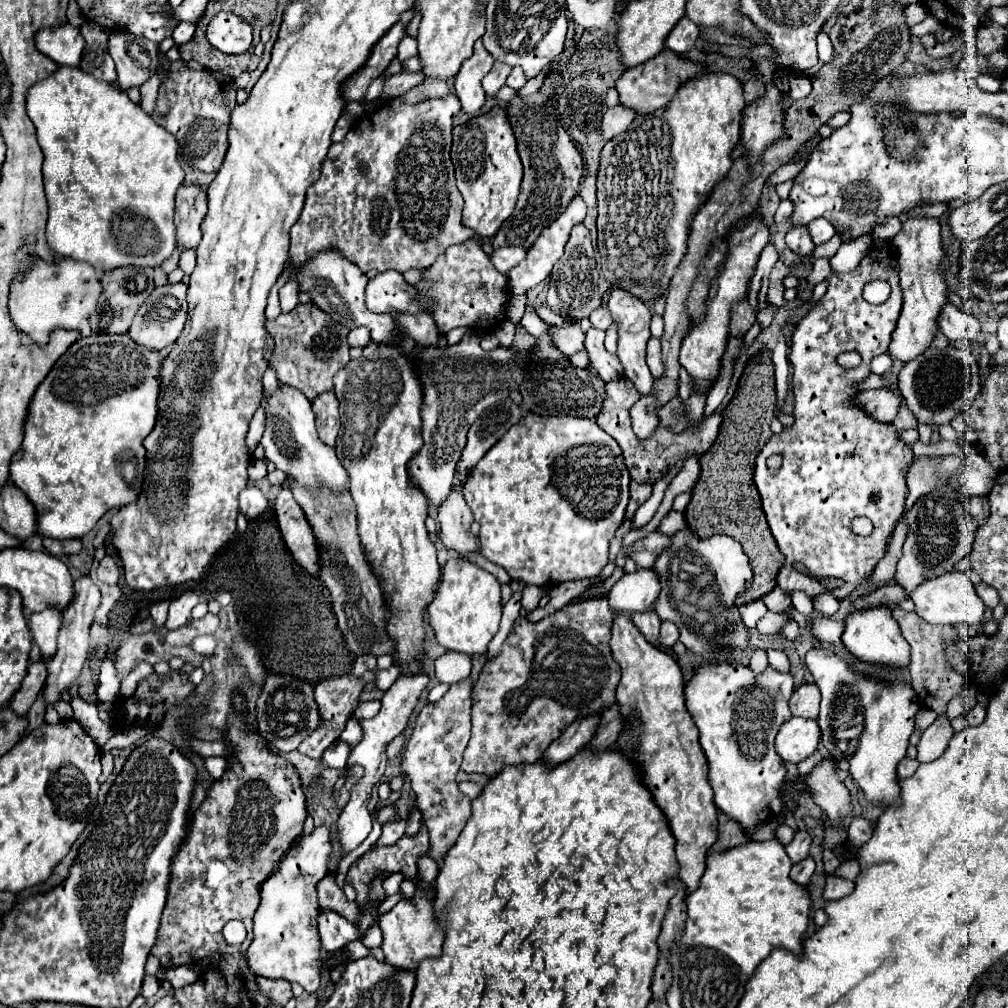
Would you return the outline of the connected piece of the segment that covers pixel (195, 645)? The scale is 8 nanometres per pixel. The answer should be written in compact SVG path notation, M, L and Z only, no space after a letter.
M204 635L204 637L196 637L192 641L192 649L200 655L212 655L216 647L216 639L212 635Z

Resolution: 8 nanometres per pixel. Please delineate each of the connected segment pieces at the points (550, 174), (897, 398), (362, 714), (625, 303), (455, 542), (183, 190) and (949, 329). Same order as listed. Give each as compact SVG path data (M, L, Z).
M514 97L506 105L510 123L514 127L514 135L518 139L518 153L524 165L524 179L520 197L514 213L502 223L496 237L492 239L494 249L504 245L532 247L536 235L542 233L552 221L564 213L570 201L580 193L580 185L584 179L584 159L572 137L566 133L560 115L552 107L544 105L528 105L520 97Z
M872 389L872 391L860 391L860 403L876 415L876 419L892 421L898 415L898 409L904 405L902 395L892 389Z
M370 701L370 703L358 703L356 711L354 711L354 717L356 719L370 719L378 713L380 709L380 701Z
M612 289L610 299L608 299L608 309L612 313L612 323L618 327L618 359L624 367L624 373L634 381L634 385L640 393L646 393L646 391L650 391L650 387L654 383L654 377L644 361L646 343L650 339L652 313L644 303L640 303L640 299L636 299L634 295L628 295L628 291L620 291L620 289Z
M472 471L464 475L462 483L456 483L450 491L450 495L442 501L438 507L438 525L440 525L440 539L448 549L458 551L460 555L478 551L478 539L468 533L472 523L470 507L464 499L464 485L472 479Z
M198 183L182 185L176 195L176 229L178 229L178 245L186 249L198 247L202 239L200 223L206 211L206 189Z
M948 303L944 309L944 315L940 315L940 331L952 343L976 341L982 335L980 323L972 315L966 315L960 309L952 307L952 303Z

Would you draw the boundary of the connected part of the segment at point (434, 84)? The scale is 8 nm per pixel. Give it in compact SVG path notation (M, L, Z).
M427 79L422 84L401 95L401 98L406 103L416 104L426 98L441 98L449 93L450 89L445 81Z

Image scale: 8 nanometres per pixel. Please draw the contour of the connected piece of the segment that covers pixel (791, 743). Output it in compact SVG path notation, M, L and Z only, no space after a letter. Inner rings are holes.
M792 717L776 735L776 751L786 763L800 763L818 749L820 737L822 733L816 719Z

